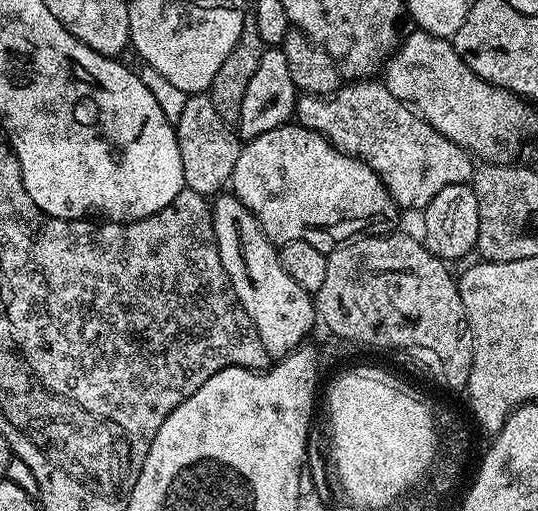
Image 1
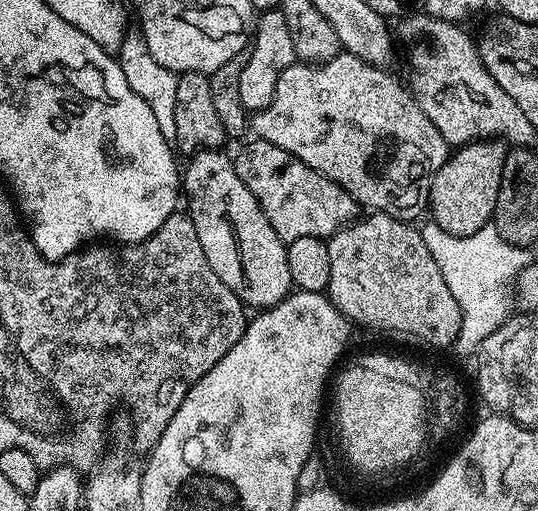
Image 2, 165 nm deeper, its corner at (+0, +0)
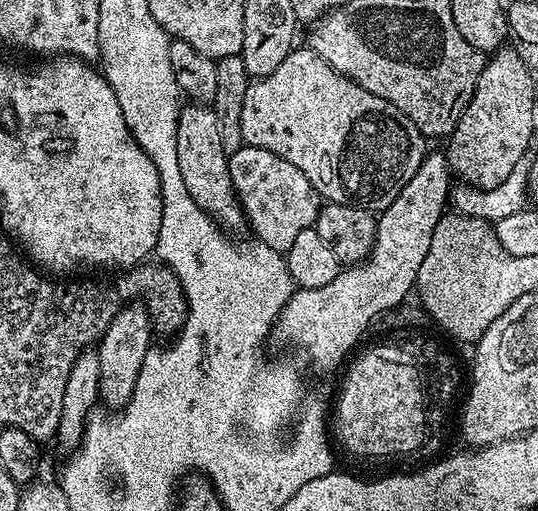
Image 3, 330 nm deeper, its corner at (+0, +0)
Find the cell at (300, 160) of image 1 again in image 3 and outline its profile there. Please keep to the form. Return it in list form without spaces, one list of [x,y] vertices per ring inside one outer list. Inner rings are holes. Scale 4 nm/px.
[[[245,144],[229,155],[228,169],[247,227],[252,227],[256,235],[253,237],[259,243],[286,254],[290,246],[294,246],[294,238],[298,238],[302,230],[315,225],[322,207],[322,198],[314,186],[310,186],[310,178],[298,170],[298,166],[290,166],[290,162],[278,158],[278,154],[270,154],[270,150]]]

